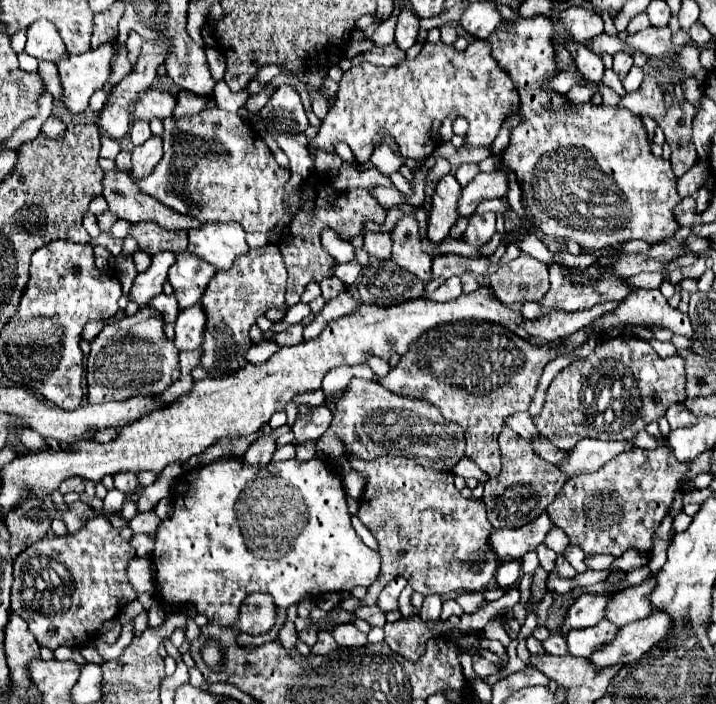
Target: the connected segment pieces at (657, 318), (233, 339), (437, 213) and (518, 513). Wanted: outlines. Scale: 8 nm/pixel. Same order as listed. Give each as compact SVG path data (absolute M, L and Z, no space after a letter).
M637 290L635 294L629 294L625 302L621 302L613 312L607 312L603 316L599 316L597 320L593 320L589 326L585 326L587 330L591 330L593 334L601 334L601 332L607 332L611 328L617 328L621 324L637 324L637 326L645 326L649 330L653 328L667 328L671 330L673 334L681 334L681 336L687 336L689 342L693 344L693 326L691 326L691 320L687 314L679 312L677 308L671 308L669 300L659 292L659 290Z
M267 244L263 248L251 250L251 254L237 258L229 270L215 272L201 298L207 324L201 344L203 354L199 358L199 366L207 368L209 376L229 376L239 372L247 364L245 352L253 346L249 330L255 320L259 316L265 316L265 312L271 308L277 308L281 312L289 310L285 302L285 280L287 270L277 244Z
M445 174L433 194L431 202L431 220L429 220L429 240L443 242L449 236L449 230L459 218L459 198L463 186L453 174Z
M505 428L503 434L499 434L499 448L503 468L499 476L485 482L483 500L487 504L487 518L495 528L519 528L535 520L557 498L563 484L567 482L567 474L543 460L531 448L531 444L511 428Z

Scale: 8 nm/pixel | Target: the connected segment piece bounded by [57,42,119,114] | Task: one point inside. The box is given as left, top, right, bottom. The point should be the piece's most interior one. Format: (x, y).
(81, 75)

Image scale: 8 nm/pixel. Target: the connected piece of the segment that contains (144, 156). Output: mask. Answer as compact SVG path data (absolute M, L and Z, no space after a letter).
M151 136L145 144L133 148L133 176L143 178L151 174L151 170L157 166L157 162L163 156L163 138L161 136Z

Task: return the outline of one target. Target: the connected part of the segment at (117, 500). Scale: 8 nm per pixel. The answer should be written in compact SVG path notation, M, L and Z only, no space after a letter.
M113 488L113 490L107 492L107 496L105 496L103 502L105 502L105 512L117 512L125 504L125 494L119 492L117 488Z

